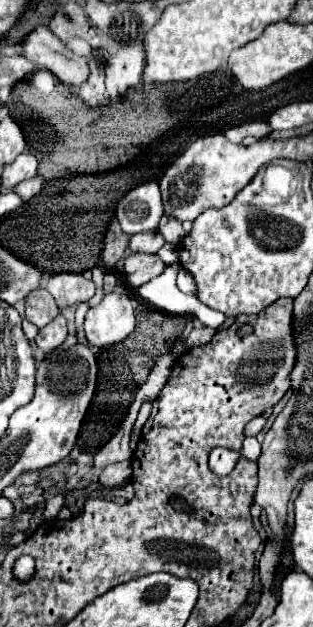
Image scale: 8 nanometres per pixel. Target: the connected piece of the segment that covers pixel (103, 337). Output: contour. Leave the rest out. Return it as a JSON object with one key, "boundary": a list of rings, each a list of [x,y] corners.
{"boundary":[[[125,292],[105,294],[97,306],[89,308],[83,330],[91,346],[119,344],[135,330],[133,300]]]}

